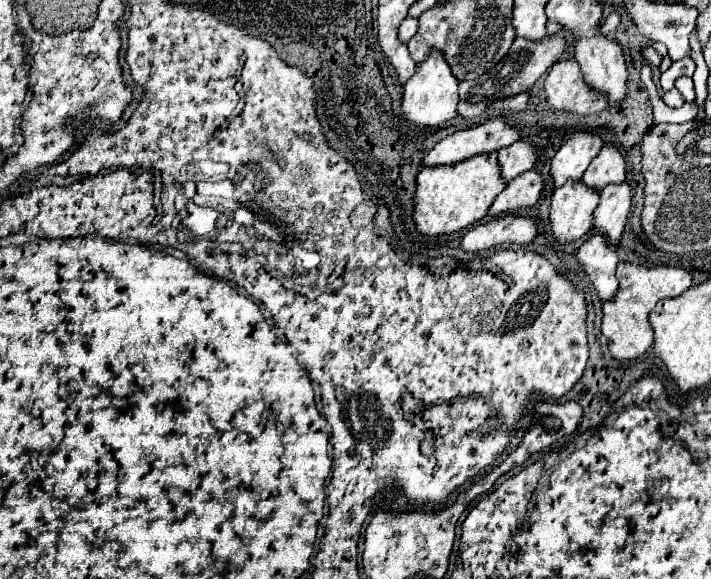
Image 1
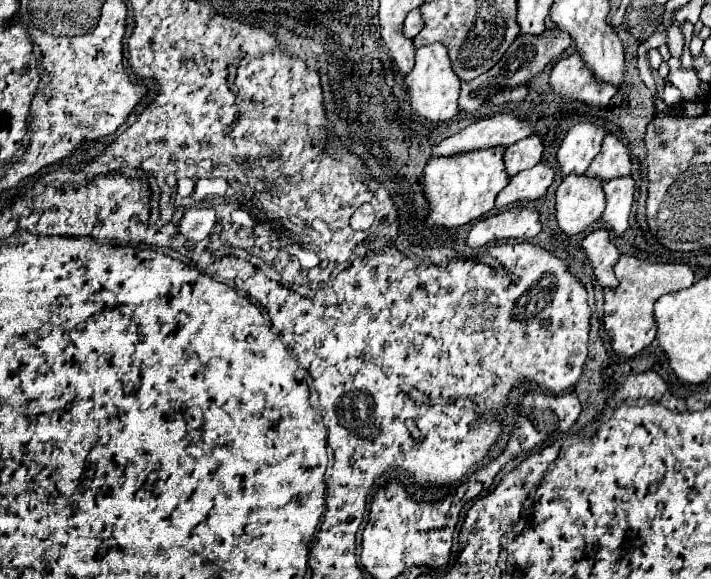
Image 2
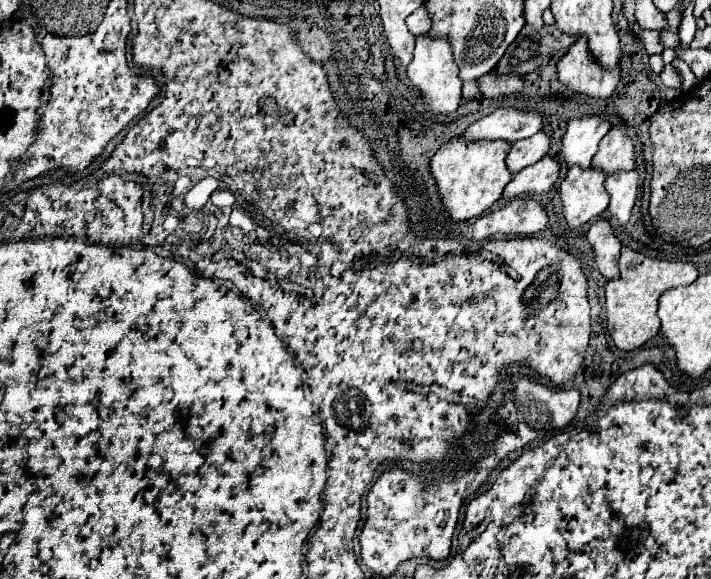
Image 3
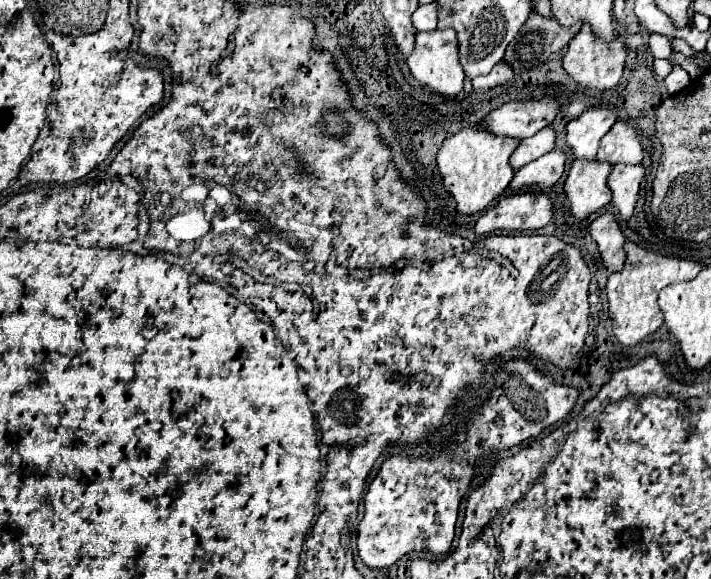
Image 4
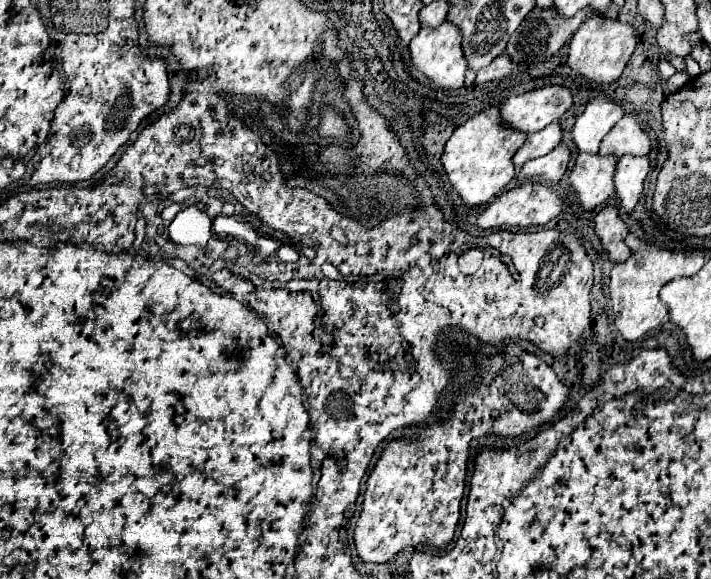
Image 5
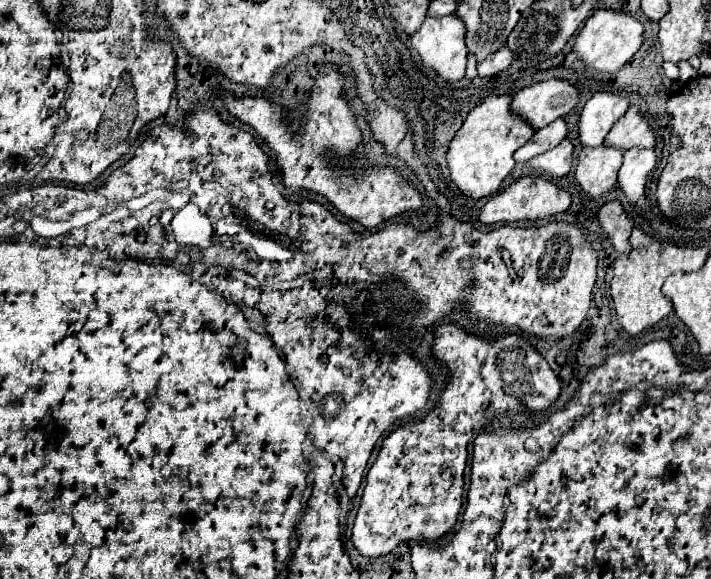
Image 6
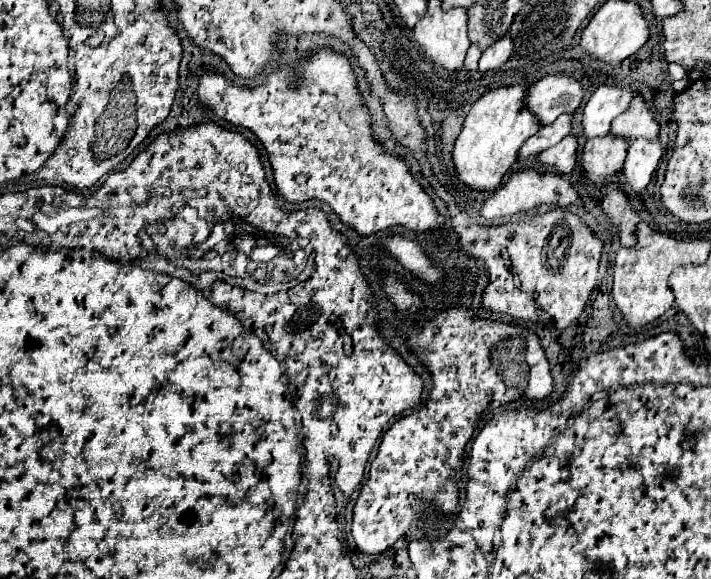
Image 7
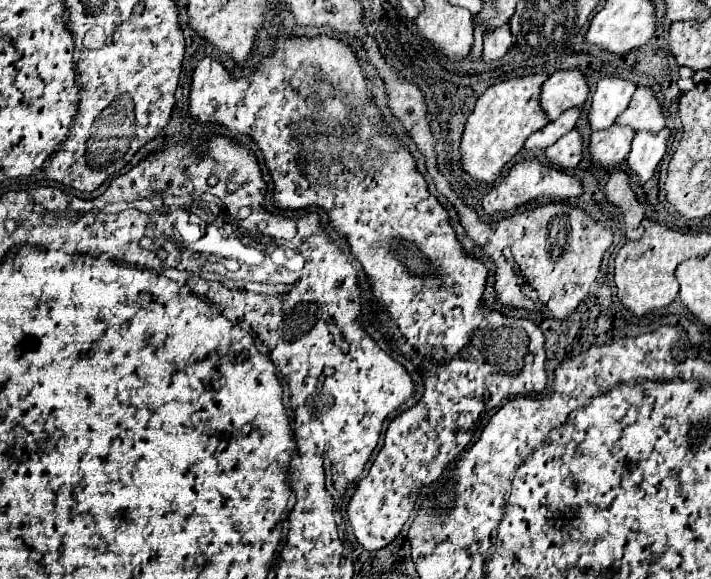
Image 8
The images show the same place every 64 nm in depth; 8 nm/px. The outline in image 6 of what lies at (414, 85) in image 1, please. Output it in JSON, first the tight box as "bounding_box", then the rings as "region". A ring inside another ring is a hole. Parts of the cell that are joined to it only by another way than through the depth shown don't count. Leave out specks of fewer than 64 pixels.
{"bounding_box":[412,16,466,82],"region":[[[444,16],[444,18],[426,18],[422,28],[412,34],[412,44],[416,48],[416,52],[420,54],[420,62],[428,68],[434,68],[434,72],[448,80],[448,82],[458,82],[464,78],[464,70],[466,70],[466,44],[464,44],[464,24],[462,20],[458,20],[456,16]]]}

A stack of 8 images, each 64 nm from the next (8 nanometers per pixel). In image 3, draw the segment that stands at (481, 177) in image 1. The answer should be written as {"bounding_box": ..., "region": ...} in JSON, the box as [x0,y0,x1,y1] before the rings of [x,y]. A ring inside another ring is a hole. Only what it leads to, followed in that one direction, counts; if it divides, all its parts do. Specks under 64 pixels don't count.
{"bounding_box":[430,138,512,222],"region":[[[452,138],[432,156],[430,172],[436,180],[440,200],[450,220],[454,222],[470,220],[492,208],[492,204],[500,198],[506,184],[512,180],[512,174],[504,164],[508,152],[510,152],[510,144],[502,140],[466,144],[460,138]]]}

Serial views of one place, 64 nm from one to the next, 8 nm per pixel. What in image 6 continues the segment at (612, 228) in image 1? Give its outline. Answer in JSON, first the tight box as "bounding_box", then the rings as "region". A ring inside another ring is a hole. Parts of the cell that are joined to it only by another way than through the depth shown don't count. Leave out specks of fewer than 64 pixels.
{"bounding_box":[618,150,656,206],"region":[[[626,150],[624,162],[618,172],[618,188],[628,198],[628,204],[634,206],[636,200],[644,194],[644,184],[656,166],[654,150]]]}

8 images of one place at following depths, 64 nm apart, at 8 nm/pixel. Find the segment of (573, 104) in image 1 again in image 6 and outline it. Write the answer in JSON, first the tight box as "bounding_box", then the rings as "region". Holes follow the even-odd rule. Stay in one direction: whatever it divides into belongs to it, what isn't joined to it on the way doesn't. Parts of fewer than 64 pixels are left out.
{"bounding_box":[572,10,644,74],"region":[[[596,10],[578,32],[572,50],[586,68],[602,74],[616,74],[642,46],[642,40],[644,40],[642,34],[644,34],[644,26],[636,18],[626,16],[622,12]]]}

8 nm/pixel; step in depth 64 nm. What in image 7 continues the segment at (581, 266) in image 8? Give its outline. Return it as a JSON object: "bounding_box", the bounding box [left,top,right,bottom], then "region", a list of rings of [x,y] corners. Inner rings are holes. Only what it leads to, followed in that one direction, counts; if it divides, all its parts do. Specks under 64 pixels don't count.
{"bounding_box":[450,204,602,330],"region":[[[450,204],[450,218],[462,252],[482,262],[490,274],[480,302],[484,310],[532,324],[548,324],[552,318],[558,330],[568,328],[580,318],[596,284],[602,242],[578,216],[558,208],[532,220],[482,226]]]}

